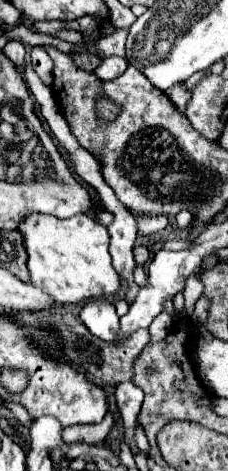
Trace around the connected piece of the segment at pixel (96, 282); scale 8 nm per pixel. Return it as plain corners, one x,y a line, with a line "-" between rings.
29,212
19,220
17,232
23,236
31,284
53,296
59,304
77,304
119,292
119,274
109,254
109,230
91,216
81,214
61,220
51,214

